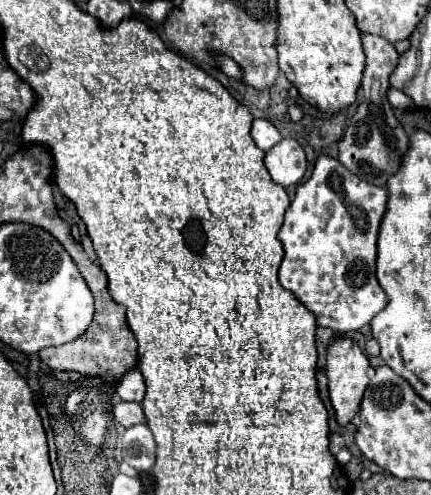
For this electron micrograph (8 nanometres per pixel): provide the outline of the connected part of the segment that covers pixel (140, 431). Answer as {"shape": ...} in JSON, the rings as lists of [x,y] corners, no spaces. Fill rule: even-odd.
{"shape":[[[135,425],[123,435],[123,461],[137,471],[151,471],[155,465],[155,439],[147,425]]]}

